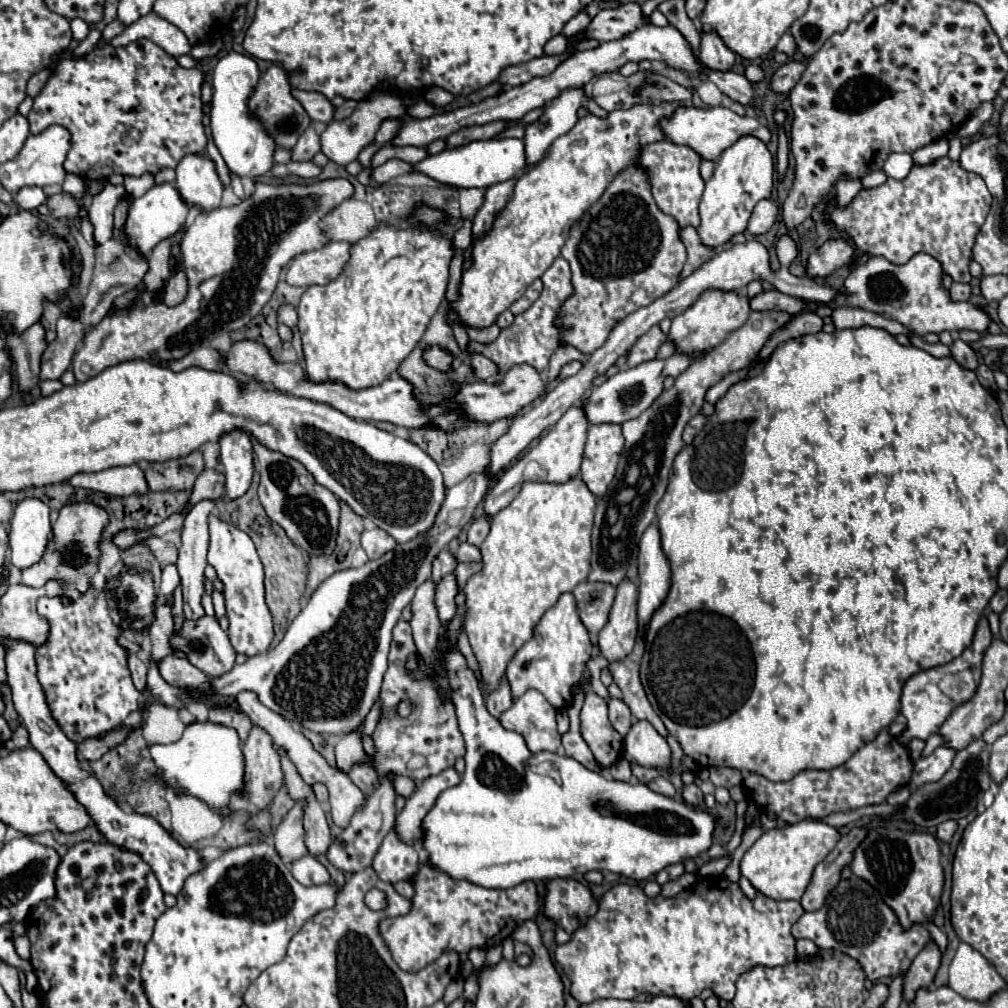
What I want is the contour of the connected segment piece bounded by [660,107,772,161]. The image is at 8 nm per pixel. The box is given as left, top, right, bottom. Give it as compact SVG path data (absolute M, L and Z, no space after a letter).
M680 107L676 109L676 113L670 119L662 119L660 127L664 131L666 137L670 137L674 143L678 145L688 145L692 147L696 153L702 155L702 159L712 159L718 161L718 157L722 155L722 151L726 147L730 147L740 135L754 135L758 139L762 139L764 143L770 143L772 133L766 125L762 125L756 115L746 115L740 117L736 115L732 109L726 107L710 107L710 109L698 109L698 107Z

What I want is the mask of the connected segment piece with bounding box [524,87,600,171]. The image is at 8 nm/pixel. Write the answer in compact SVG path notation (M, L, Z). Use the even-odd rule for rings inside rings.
M576 87L574 91L564 91L562 95L558 95L558 99L546 105L544 113L526 127L524 171L538 165L546 157L554 139L558 139L560 135L566 135L574 127L574 123L578 121L580 107L584 107L586 111L592 111L594 115L600 115L600 107L594 103L594 99L590 99L582 91L582 87Z

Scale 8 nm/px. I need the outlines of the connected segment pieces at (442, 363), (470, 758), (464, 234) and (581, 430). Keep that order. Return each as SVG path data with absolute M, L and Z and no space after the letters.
M440 345L430 347L430 349L424 353L424 359L426 359L428 365L432 365L432 367L436 367L436 369L444 369L444 371L448 371L448 369L450 369L450 363L452 363L452 357L450 357Z
M460 651L446 653L444 669L450 677L452 701L466 741L466 773L456 787L438 795L434 807L422 821L422 845L428 851L430 865L438 871L486 889L510 889L530 879L572 877L574 873L588 873L592 869L642 881L672 863L704 853L712 845L712 815L654 793L642 783L606 779L572 757L550 751L532 753L522 735L506 731L500 721L486 711L478 681Z
M464 221L464 227L454 233L454 249L456 251L458 249L464 251L472 243L472 231L470 229L472 229L472 223L470 221Z
M582 405L570 407L562 419L550 429L536 447L532 447L528 453L524 453L512 467L508 467L500 477L498 483L492 487L492 491L484 497L484 515L492 519L500 509L512 503L512 499L518 495L518 481L550 481L550 483L564 483L570 477L574 477L580 471L584 443L586 443L586 429L588 419L582 411Z

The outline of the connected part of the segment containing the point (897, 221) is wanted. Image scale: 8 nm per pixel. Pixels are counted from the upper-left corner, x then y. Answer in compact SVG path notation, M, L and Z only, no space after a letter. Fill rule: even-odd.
M944 157L926 167L914 165L914 169L910 171L910 175L904 181L888 179L880 187L862 189L846 209L838 209L836 203L832 203L828 213L830 213L830 221L840 231L846 231L846 235L852 239L856 249L862 253L884 255L888 261L902 265L912 255L926 251L942 263L944 273L952 275L954 281L970 283L972 275L968 271L968 263L972 259L974 237L990 211L990 201L992 201L990 191L976 173L968 173L956 161L950 161L948 157Z

